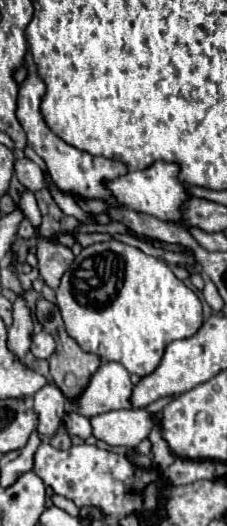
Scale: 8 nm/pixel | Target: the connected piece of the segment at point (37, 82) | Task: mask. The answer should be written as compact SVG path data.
M36 72L28 74L26 80L18 88L16 118L18 118L18 122L22 124L22 128L24 128L24 132L28 136L28 146L46 162L46 168L48 168L54 184L62 192L68 192L68 194L74 194L74 196L82 196L82 198L100 198L100 200L110 202L112 206L118 206L118 202L114 200L114 196L110 194L110 190L106 190L106 182L114 180L114 178L118 178L122 174L126 174L128 168L122 162L82 152L82 150L66 144L62 138L58 138L46 126L46 122L44 122L44 118L40 114L40 102L42 102L44 94L46 94L46 86L44 86L42 78Z

